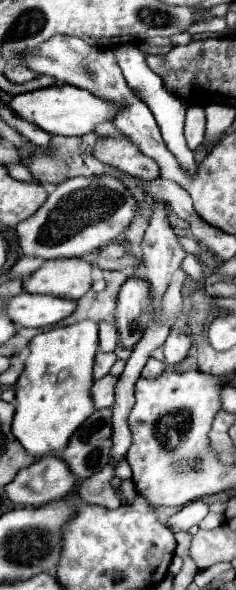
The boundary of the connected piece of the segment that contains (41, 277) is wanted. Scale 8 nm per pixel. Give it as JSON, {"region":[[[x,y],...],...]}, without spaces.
{"region":[[[83,258],[45,260],[43,266],[25,280],[25,292],[51,294],[59,298],[79,300],[93,284],[91,264]]]}

